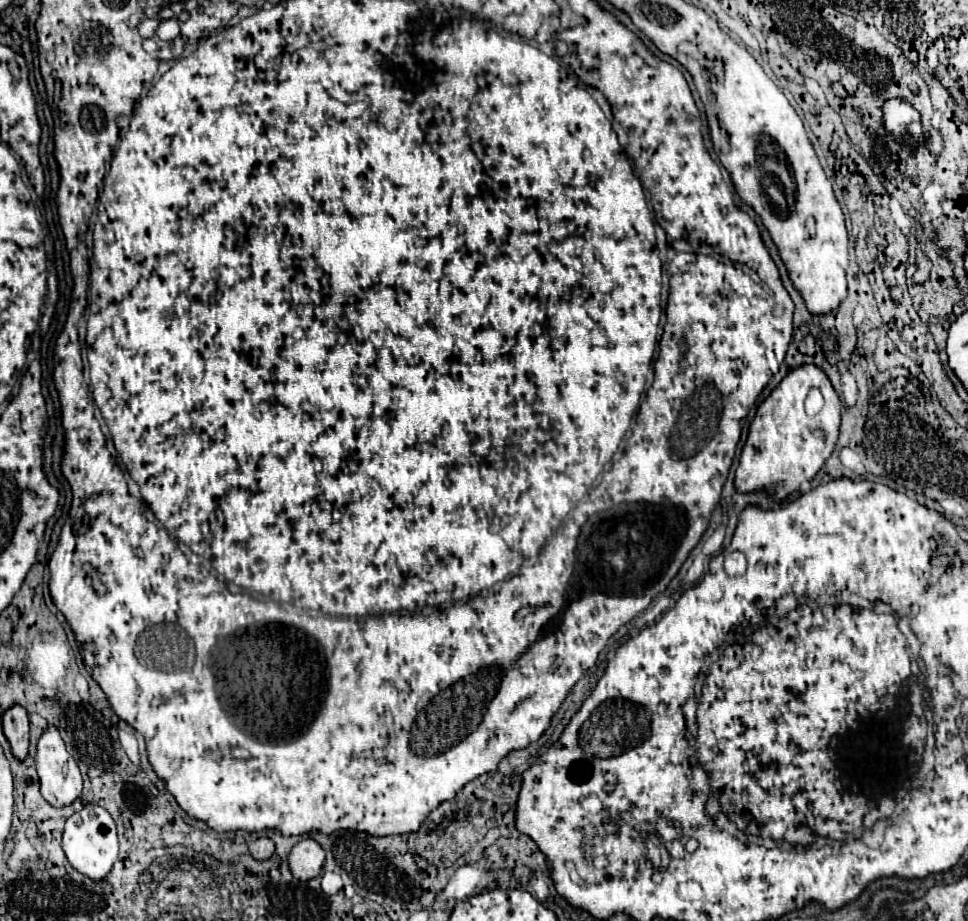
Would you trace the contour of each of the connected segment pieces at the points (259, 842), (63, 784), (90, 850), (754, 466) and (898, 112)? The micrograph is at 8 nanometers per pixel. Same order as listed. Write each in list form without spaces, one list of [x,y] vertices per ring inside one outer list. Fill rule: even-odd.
[[[258,837],[256,841],[250,843],[250,853],[258,861],[268,859],[274,853],[274,841],[270,837]]]
[[[50,725],[38,739],[36,769],[40,775],[42,797],[54,807],[70,805],[82,793],[82,775],[68,753],[58,729]]]
[[[84,805],[82,811],[74,813],[64,827],[64,839],[62,839],[62,849],[70,861],[72,867],[76,867],[76,871],[80,871],[82,875],[100,881],[104,879],[114,861],[118,859],[118,837],[116,837],[116,825],[114,819],[110,817],[110,813],[100,807],[100,805]]]
[[[804,363],[792,369],[756,411],[748,441],[740,455],[740,465],[736,469],[736,489],[740,493],[766,489],[776,501],[780,501],[788,493],[796,491],[804,481],[812,481],[834,451],[840,427],[840,411],[842,401],[834,391],[828,375],[820,367]],[[812,387],[818,387],[822,391],[824,407],[810,417],[804,411],[804,401]]]
[[[890,97],[882,105],[882,125],[896,143],[914,153],[916,147],[926,145],[926,131],[922,129],[922,117],[910,101],[902,97]]]

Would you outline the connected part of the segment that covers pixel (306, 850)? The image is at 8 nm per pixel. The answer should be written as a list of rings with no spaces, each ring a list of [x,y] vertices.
[[[304,837],[302,841],[298,841],[298,845],[294,845],[288,855],[290,871],[300,881],[310,881],[312,877],[316,877],[324,861],[324,849],[312,837]]]

